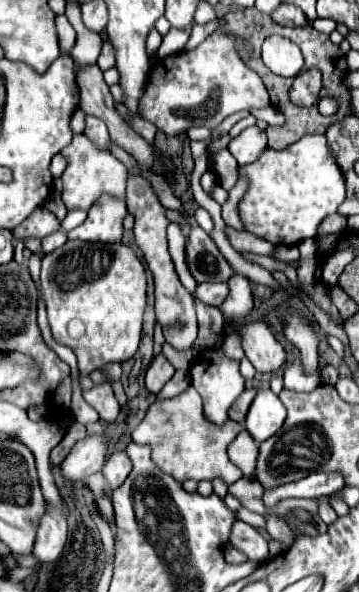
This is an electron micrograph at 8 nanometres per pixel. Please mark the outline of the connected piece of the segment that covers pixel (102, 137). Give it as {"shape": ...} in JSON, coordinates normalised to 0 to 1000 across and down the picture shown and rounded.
{"shape":[[[240,196],[240,220],[234,226],[245,233],[256,233],[256,240],[273,247],[273,250],[301,250],[306,243],[306,233],[301,233],[301,216],[295,216],[295,206],[284,206],[279,199],[267,196]]]}

